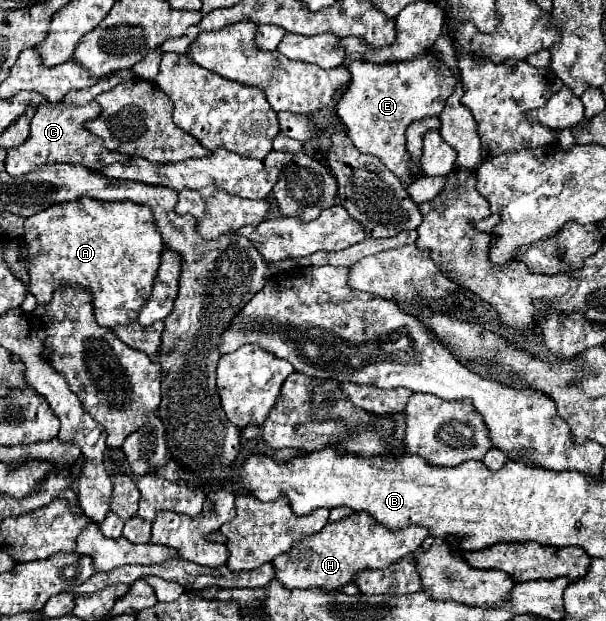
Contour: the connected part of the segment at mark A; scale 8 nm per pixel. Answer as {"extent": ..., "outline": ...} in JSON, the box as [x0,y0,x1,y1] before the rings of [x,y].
{"extent":[23,197,163,329],"outline":[[[83,197],[79,201],[59,203],[59,205],[39,211],[37,215],[31,215],[25,221],[23,241],[31,255],[29,289],[37,297],[37,303],[39,305],[49,303],[55,287],[59,287],[59,285],[69,285],[69,283],[81,285],[93,293],[95,319],[99,325],[103,325],[107,329],[137,321],[143,303],[151,295],[153,279],[157,275],[159,257],[163,251],[163,239],[161,239],[159,231],[155,229],[149,207],[127,203],[127,201],[117,201],[117,203],[95,201],[89,197]]]}

